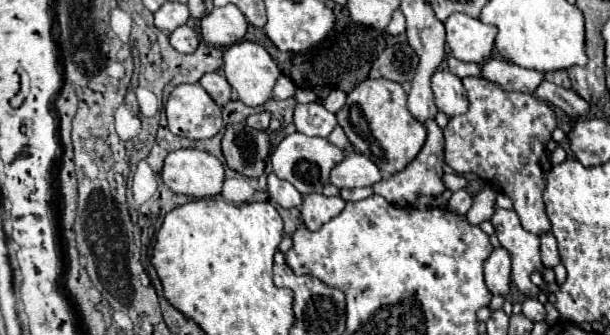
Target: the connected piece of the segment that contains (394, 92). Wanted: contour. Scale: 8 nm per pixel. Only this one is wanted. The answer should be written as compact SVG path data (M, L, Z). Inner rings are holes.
M365 79L349 95L345 107L337 113L337 123L343 127L351 145L373 159L383 173L403 171L425 145L427 131L423 123L417 123L407 109L407 93L403 87L389 79Z

